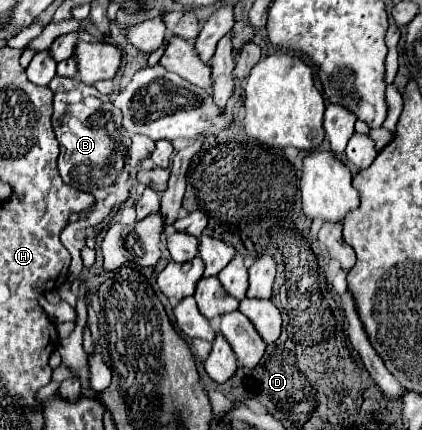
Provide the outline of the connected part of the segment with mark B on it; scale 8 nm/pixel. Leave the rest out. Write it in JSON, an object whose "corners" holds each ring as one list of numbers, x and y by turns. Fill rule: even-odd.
{"corners":[[55,77,49,85,49,89,53,91,53,131,55,137,59,141,61,153,59,153,59,175,61,179,81,191,87,191,95,197,95,203,91,207,91,211,87,213,87,217,81,217,77,223,69,223,63,231,61,231,61,243,65,245,65,249,71,253,71,267,69,267,69,279,77,279,77,275,83,269,83,261,81,261,81,249,85,247,85,237,87,237,87,229,99,225,109,213,113,213,115,209,119,209,125,203,127,197,127,179,129,179,129,169,125,167,125,155,127,155,127,143,125,139,129,137,127,131,123,131,121,125,121,111,117,111,117,107,109,101,109,97,101,97,101,93,95,87,87,87,85,83,81,83,81,79,77,77]]}

